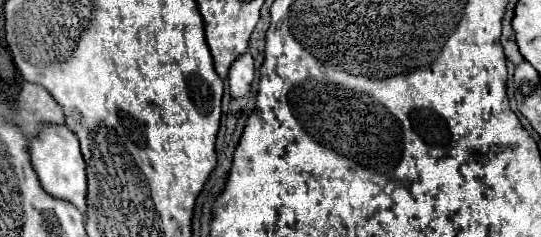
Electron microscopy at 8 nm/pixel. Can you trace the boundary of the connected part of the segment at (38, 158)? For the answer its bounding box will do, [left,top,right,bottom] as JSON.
[29,126,87,214]

